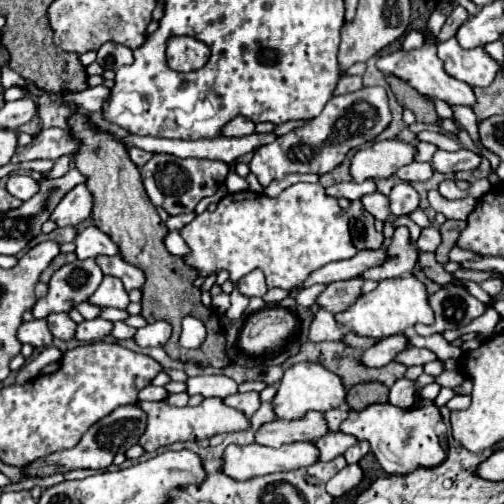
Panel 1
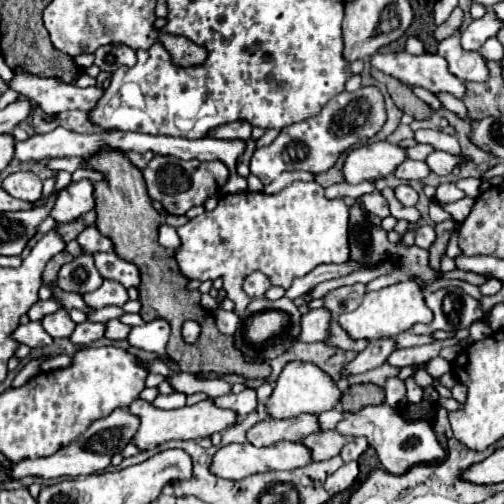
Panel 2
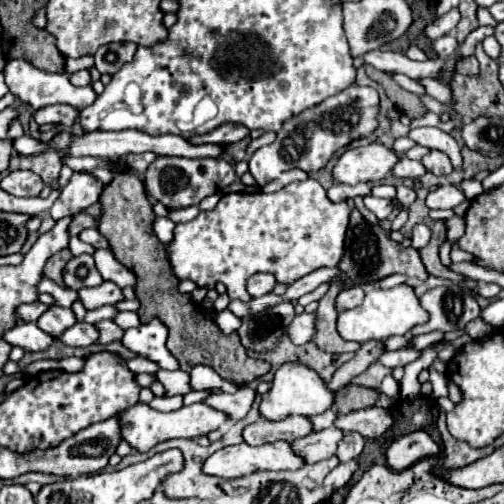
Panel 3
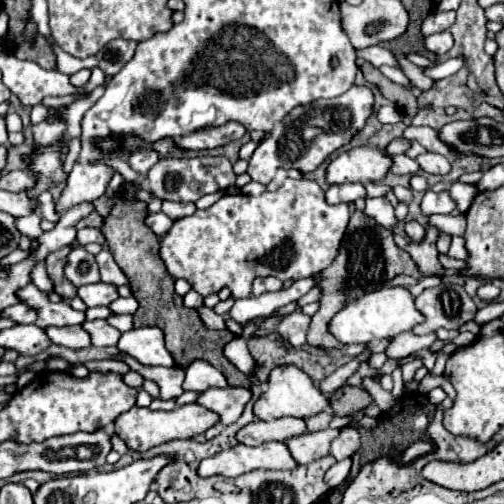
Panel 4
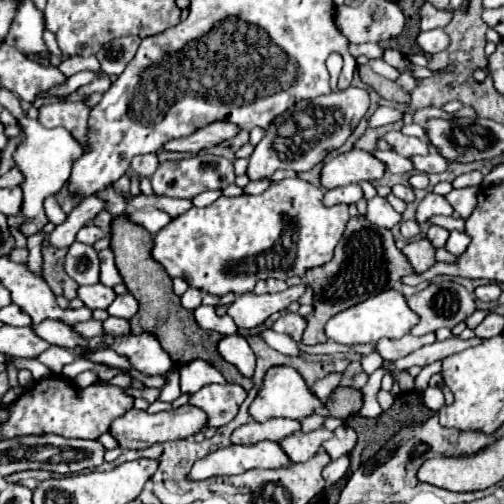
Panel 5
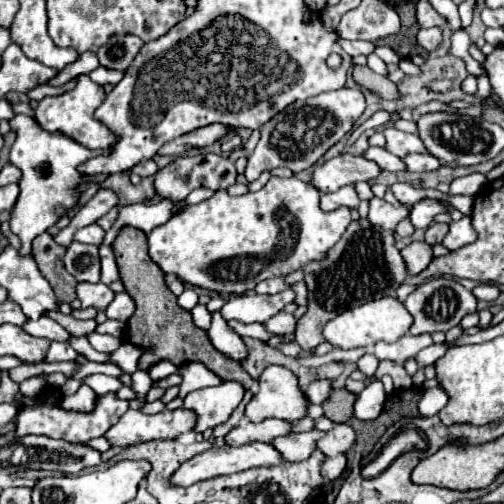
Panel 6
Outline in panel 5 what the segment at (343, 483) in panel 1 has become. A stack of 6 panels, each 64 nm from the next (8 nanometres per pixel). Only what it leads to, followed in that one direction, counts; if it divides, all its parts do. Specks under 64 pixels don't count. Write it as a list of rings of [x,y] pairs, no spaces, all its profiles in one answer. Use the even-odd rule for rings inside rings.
[[[342,456],[342,458],[338,458],[338,460],[332,460],[332,462],[324,468],[324,480],[326,480],[326,484],[336,484],[336,482],[348,472],[348,466],[350,466],[348,456]]]

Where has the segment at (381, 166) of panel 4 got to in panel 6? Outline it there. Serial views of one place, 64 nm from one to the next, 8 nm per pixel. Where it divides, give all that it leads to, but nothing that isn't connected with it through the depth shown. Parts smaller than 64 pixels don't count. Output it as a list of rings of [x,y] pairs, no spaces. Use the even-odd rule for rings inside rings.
[[[340,154],[314,170],[312,186],[320,192],[336,192],[346,184],[356,184],[360,180],[374,180],[380,176],[380,166],[372,160],[364,160],[364,156]]]

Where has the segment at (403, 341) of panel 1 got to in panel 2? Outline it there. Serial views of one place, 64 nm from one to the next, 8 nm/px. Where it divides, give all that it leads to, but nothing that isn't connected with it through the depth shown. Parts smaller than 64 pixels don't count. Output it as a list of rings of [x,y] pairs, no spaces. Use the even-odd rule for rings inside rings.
[[[392,338],[370,340],[370,344],[346,366],[346,370],[342,374],[348,376],[348,374],[358,374],[358,372],[366,372],[366,370],[378,368],[380,364],[384,364],[388,360],[388,356],[394,350],[396,350],[396,342]]]

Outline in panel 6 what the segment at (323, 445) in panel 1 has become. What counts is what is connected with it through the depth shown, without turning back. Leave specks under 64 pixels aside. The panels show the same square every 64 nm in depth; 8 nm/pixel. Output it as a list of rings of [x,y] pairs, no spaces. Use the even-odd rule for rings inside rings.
[[[310,430],[304,434],[290,432],[282,438],[276,438],[272,442],[272,446],[278,448],[278,452],[284,456],[284,460],[302,462],[316,450],[316,440],[320,440],[320,436],[324,436],[324,432],[320,432],[320,430]]]

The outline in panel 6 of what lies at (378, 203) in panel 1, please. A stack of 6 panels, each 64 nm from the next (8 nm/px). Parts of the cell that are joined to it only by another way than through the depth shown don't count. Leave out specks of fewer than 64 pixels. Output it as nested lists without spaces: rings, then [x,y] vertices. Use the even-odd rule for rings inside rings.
[[[372,198],[370,200],[370,212],[368,212],[368,220],[384,230],[394,230],[396,224],[404,218],[408,218],[408,206],[402,208],[394,208],[392,204],[388,204],[384,198]]]

